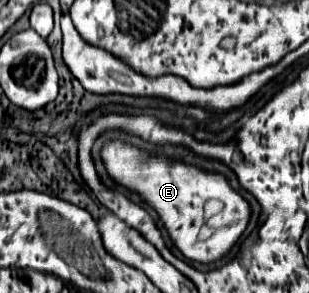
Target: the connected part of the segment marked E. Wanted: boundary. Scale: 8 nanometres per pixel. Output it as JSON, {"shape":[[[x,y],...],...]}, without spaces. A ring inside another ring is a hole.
{"shape":[[[121,141],[107,143],[101,153],[109,175],[119,185],[139,193],[159,213],[173,243],[187,259],[197,263],[217,261],[237,243],[237,239],[245,231],[251,209],[247,201],[231,189],[223,175],[207,173],[165,157],[155,157]],[[209,201],[221,203],[221,209],[211,217],[205,213],[205,205]]]}

